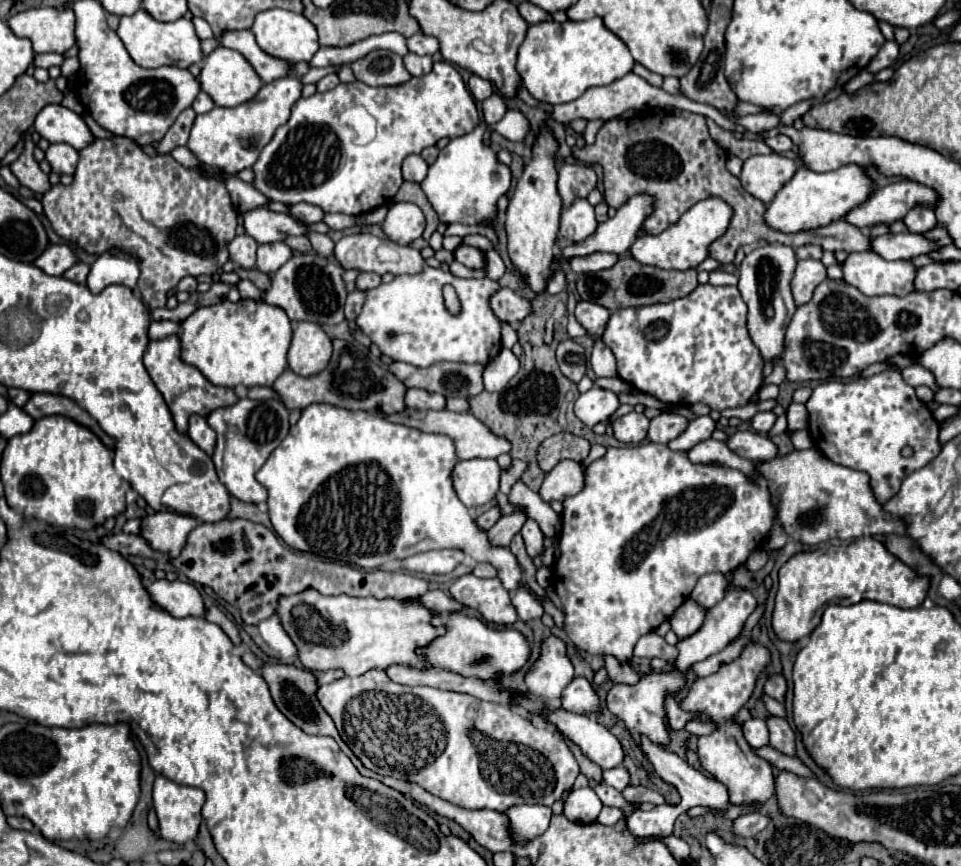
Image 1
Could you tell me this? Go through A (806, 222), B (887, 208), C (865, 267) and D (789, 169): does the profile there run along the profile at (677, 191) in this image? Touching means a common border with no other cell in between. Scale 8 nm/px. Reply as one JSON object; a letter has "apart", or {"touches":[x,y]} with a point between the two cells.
{"A":{"touches":[798,230]},"B":{"touches":[855,225]},"C":{"touches":[860,251]},"D":{"touches":[749,192]}}

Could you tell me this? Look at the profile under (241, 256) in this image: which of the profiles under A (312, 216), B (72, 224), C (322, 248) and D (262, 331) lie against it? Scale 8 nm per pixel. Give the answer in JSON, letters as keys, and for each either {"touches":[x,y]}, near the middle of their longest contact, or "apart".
{"A":"apart","B":{"touches":[228,244]},"C":"apart","D":"apart"}

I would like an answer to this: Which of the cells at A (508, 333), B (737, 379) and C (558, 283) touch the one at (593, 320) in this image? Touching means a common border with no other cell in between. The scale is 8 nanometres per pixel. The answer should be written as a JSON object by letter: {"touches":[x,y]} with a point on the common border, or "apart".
{"A":"apart","B":{"touches":[607,324]},"C":"apart"}

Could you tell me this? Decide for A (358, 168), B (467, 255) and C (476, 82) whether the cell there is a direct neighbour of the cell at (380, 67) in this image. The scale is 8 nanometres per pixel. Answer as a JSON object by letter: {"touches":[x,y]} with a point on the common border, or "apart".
{"A":{"touches":[382,86]},"B":"apart","C":"apart"}

